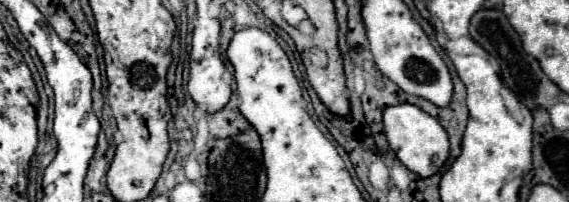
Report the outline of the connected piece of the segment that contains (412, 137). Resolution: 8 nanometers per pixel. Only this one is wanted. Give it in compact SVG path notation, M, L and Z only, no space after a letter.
M397 104L397 106L385 108L383 128L385 128L391 150L417 176L421 176L421 178L433 176L445 164L445 160L449 156L447 132L443 130L443 126L433 116L423 112L419 106L415 106L415 104Z

